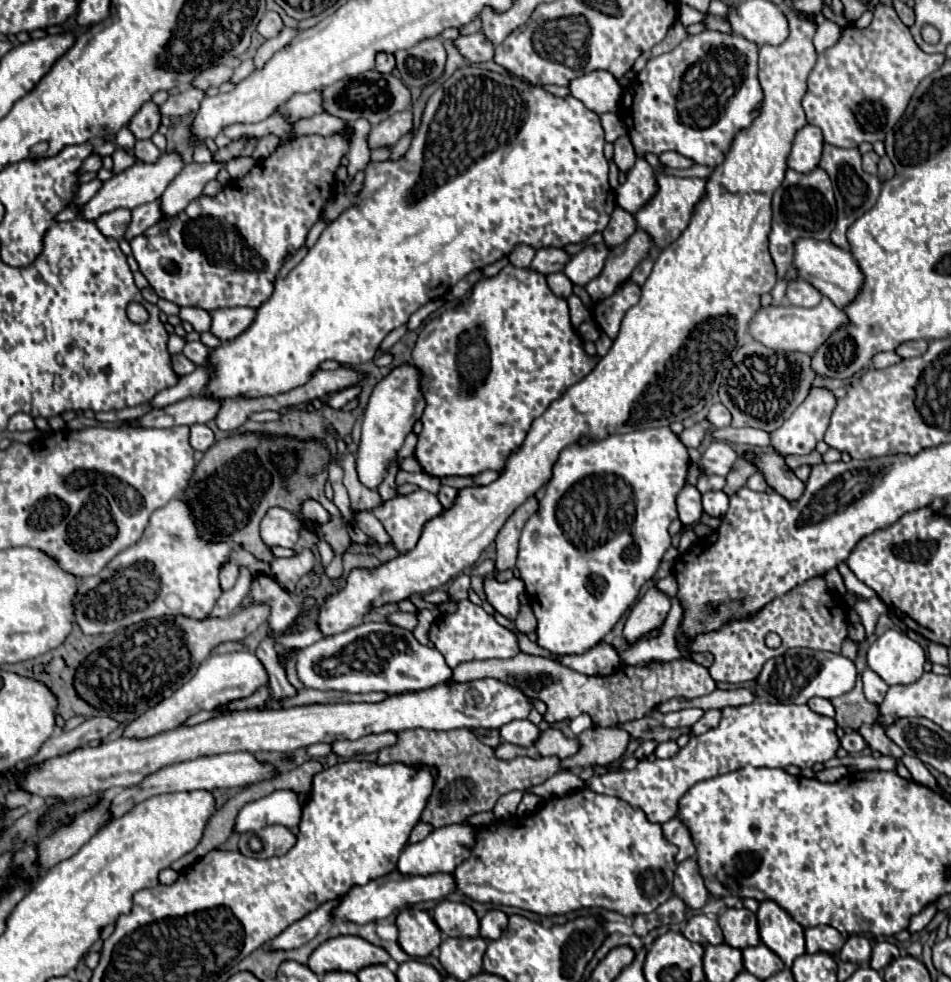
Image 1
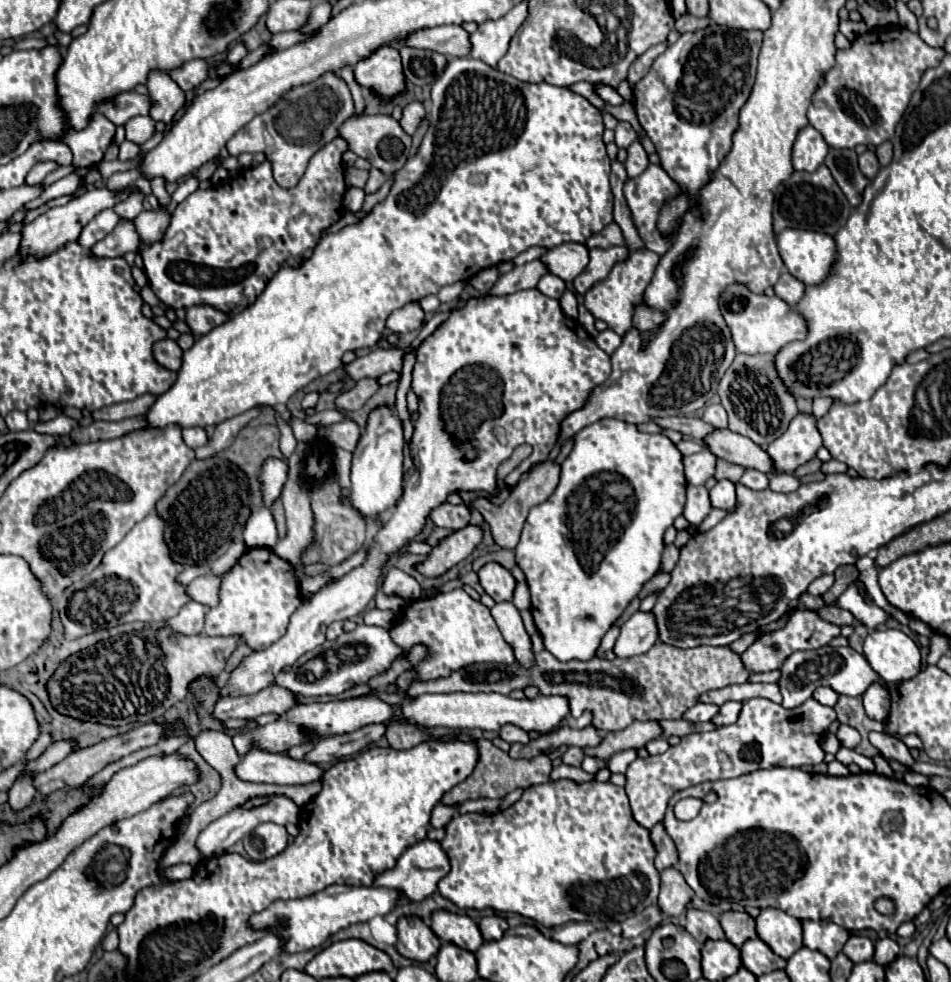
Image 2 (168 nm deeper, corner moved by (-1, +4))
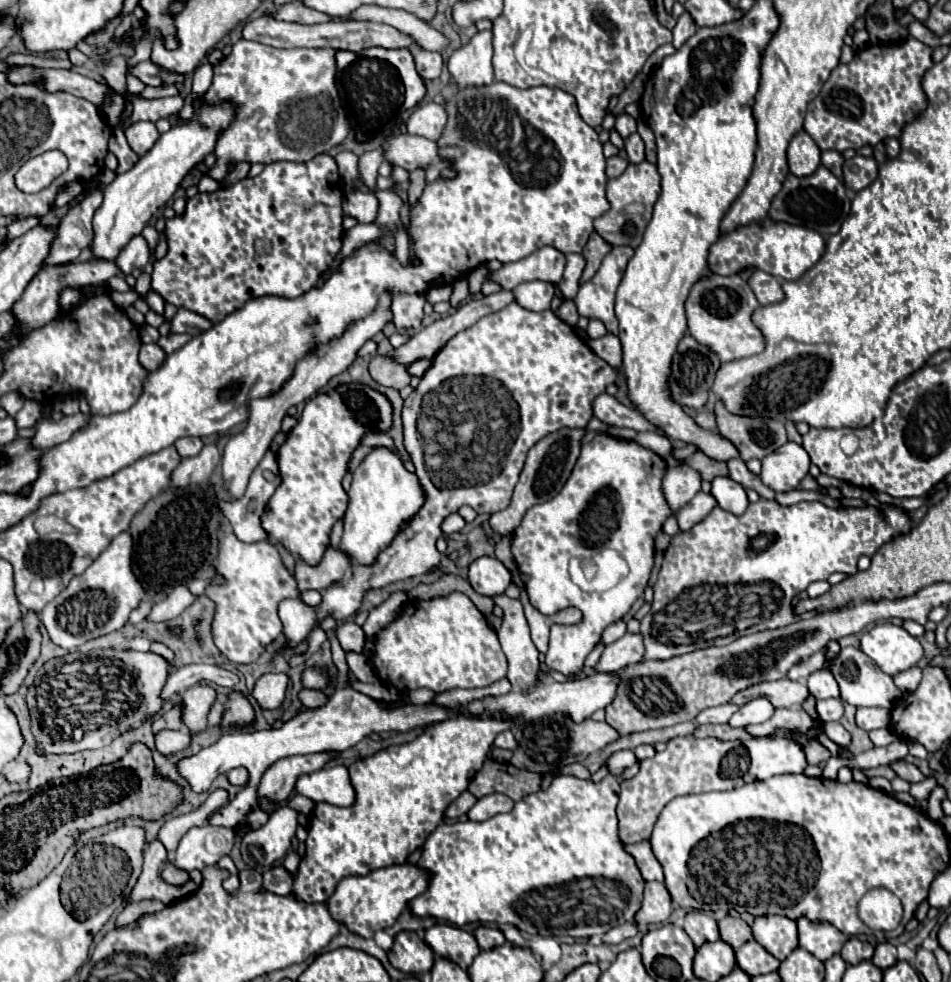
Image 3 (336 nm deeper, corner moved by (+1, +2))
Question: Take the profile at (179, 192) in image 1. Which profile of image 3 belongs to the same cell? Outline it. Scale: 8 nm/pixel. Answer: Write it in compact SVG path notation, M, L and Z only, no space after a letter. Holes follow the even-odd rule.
M136 236L128 242L128 246L120 252L118 260L116 260L116 266L118 266L118 272L122 276L128 276L134 268L144 268L150 260L150 252L148 252L148 244L142 236Z

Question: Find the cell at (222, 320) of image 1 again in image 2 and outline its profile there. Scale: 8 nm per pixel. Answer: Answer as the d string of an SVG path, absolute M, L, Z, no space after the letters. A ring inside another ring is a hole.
M210 306L186 308L186 322L196 336L204 336L206 332L210 332L210 328L224 324L228 318L230 316L226 316L226 312L218 312L218 308L210 308Z

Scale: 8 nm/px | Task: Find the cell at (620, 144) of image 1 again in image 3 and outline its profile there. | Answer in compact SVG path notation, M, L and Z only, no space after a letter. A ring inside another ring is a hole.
M620 114L616 118L616 130L622 138L628 138L632 132L636 132L636 120L630 114Z

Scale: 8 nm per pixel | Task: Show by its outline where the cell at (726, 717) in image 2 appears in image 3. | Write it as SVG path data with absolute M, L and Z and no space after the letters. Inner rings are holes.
M756 698L748 704L744 704L732 718L730 726L748 726L748 724L760 724L766 722L774 714L774 706L766 698Z

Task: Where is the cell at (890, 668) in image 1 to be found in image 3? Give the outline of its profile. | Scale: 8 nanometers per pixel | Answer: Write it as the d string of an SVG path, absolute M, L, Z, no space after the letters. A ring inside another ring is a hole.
M890 622L876 624L864 632L860 642L862 652L868 654L876 666L890 676L916 666L922 658L920 642L902 626L894 626Z

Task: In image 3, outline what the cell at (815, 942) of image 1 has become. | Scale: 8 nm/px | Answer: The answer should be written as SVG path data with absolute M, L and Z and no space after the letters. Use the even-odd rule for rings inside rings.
M798 918L796 924L800 946L822 962L838 954L848 940L840 930L836 930L828 922L810 922L808 918Z

